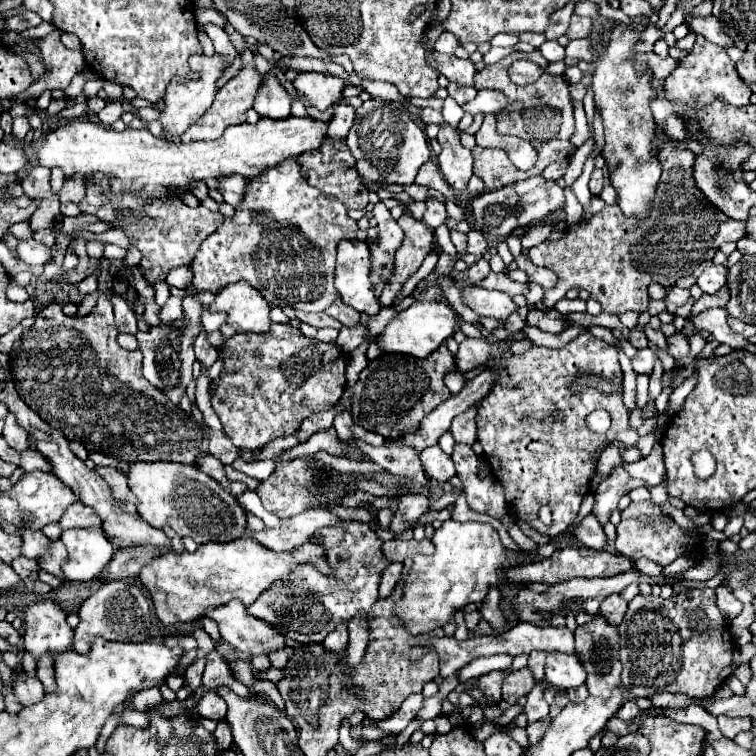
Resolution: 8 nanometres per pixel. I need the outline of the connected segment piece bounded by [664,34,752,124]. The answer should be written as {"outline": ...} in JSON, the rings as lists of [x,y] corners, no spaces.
{"outline":[[[696,34],[696,42],[694,42],[692,52],[686,58],[682,58],[678,68],[666,78],[664,94],[672,102],[678,118],[682,118],[688,124],[692,118],[686,114],[686,108],[702,110],[704,106],[710,106],[716,100],[730,104],[730,106],[748,106],[752,90],[736,74],[736,64],[728,58],[726,50],[716,44],[706,42],[704,36]]]}

